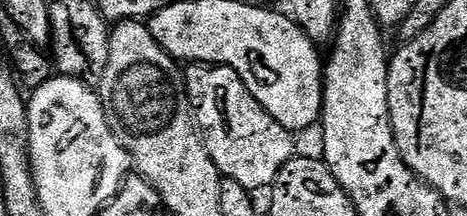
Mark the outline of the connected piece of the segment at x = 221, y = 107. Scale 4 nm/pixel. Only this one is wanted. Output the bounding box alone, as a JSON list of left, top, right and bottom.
[184,63,295,191]

